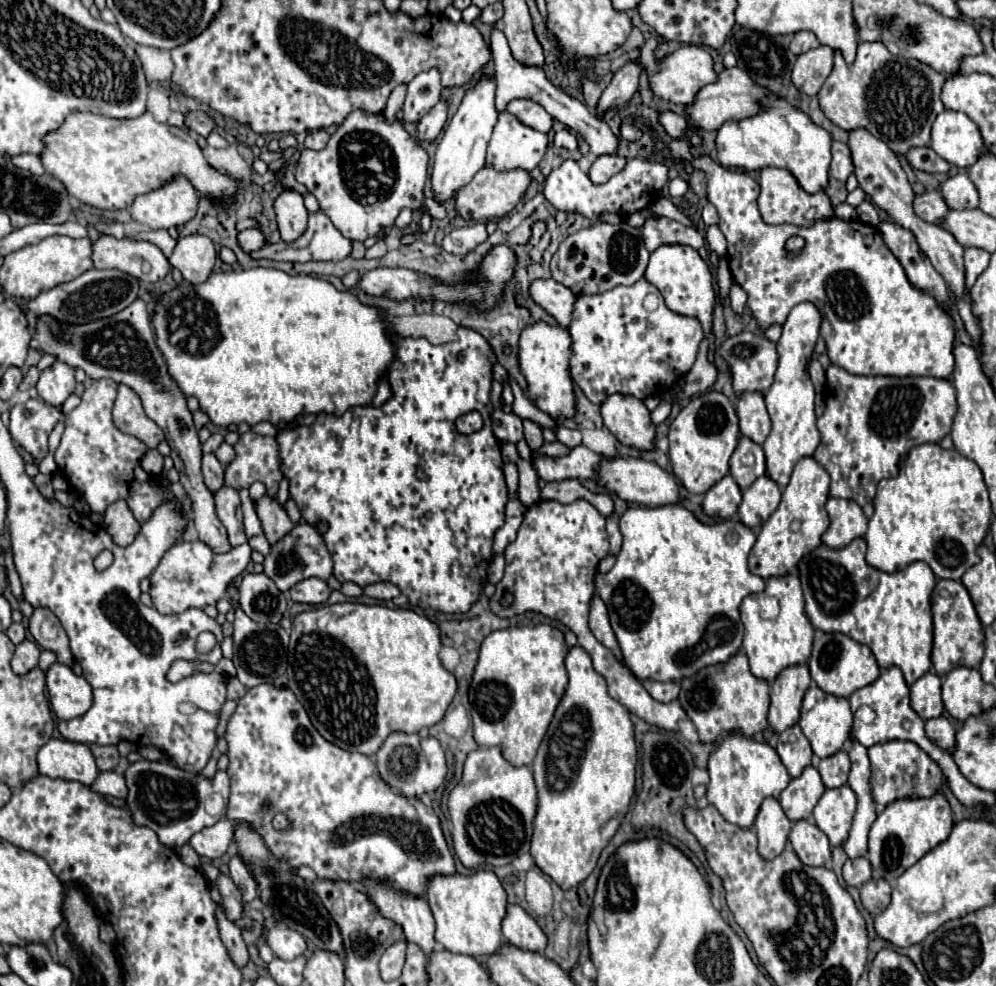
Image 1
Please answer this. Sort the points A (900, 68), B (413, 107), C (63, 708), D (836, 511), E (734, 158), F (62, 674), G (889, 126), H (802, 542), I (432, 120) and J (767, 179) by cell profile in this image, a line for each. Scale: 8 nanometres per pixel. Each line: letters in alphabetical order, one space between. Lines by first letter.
A G
B
C F
D
E
H
I
J

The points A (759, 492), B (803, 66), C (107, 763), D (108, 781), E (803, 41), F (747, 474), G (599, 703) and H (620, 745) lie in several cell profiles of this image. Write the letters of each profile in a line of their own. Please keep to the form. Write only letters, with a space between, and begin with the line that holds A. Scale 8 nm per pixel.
A
B
C
D
E
F
G H

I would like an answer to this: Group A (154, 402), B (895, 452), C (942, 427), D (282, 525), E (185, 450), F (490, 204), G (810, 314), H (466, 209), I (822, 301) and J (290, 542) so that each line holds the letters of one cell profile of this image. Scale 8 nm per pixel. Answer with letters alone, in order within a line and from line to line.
A E
B C
D
F H
G
I
J

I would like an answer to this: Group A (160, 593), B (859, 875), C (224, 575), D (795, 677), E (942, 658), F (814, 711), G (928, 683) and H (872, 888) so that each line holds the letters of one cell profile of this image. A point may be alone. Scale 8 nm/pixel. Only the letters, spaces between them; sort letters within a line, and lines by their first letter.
A C
B
D
E
F
G
H

